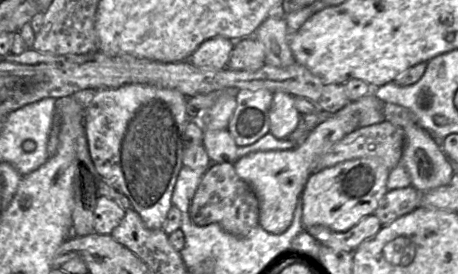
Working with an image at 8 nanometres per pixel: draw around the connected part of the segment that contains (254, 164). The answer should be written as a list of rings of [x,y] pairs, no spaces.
[[[340,111],[330,114],[318,124],[296,147],[287,150],[259,151],[240,157],[234,168],[255,192],[259,200],[259,225],[269,233],[282,234],[291,225],[294,211],[310,175],[315,171],[317,161],[334,143],[358,128],[353,116],[342,116]]]

